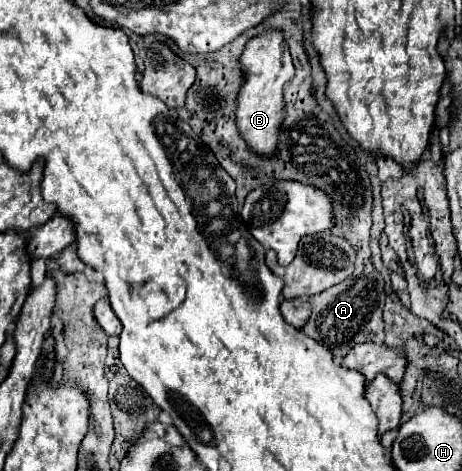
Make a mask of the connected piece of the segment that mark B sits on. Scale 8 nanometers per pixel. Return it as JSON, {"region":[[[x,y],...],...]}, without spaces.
{"region":[[[266,29],[264,33],[252,37],[240,55],[240,69],[244,75],[244,83],[240,87],[236,105],[238,133],[252,153],[274,157],[280,139],[280,125],[284,123],[286,113],[282,87],[294,77],[294,65],[284,33],[280,29]]]}

